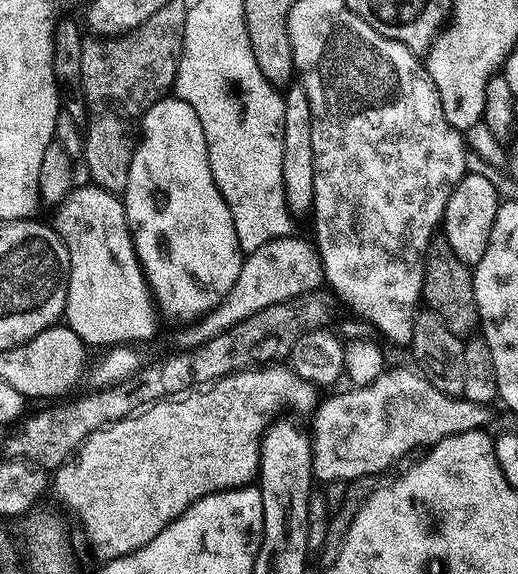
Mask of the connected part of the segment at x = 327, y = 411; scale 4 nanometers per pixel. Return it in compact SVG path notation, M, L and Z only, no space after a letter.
M389 367L381 376L374 378L374 382L349 387L349 392L340 392L329 400L321 399L317 403L310 427L312 474L317 481L342 479L351 482L363 476L375 478L379 472L386 471L395 460L402 459L415 448L423 449L448 436L475 432L487 425L484 423L488 420L489 409L485 405L465 400L463 396L442 394L442 390L435 388L423 374L409 368Z

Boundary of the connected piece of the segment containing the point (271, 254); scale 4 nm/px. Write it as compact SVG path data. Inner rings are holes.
M294 234L271 239L270 242L245 255L242 270L239 271L238 279L231 287L230 293L215 310L181 331L181 345L186 348L202 345L238 322L244 321L251 314L265 309L266 306L317 291L324 281L324 263L309 239L306 241Z

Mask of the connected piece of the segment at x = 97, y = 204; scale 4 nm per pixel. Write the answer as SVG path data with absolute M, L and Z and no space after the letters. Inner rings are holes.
M73 187L54 208L56 233L70 254L63 323L88 346L128 346L136 342L132 340L148 340L156 332L158 309L132 245L124 201L105 188L87 187Z

